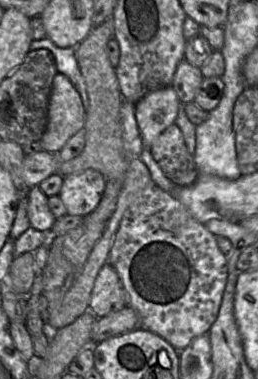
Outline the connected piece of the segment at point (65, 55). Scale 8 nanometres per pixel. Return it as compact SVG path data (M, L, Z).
M48 37L40 40L33 40L30 45L30 51L36 49L47 49L53 54L56 61L57 71L67 76L73 83L75 89L80 94L86 112L89 107L89 99L86 83L77 62L76 49L71 47L58 47Z

